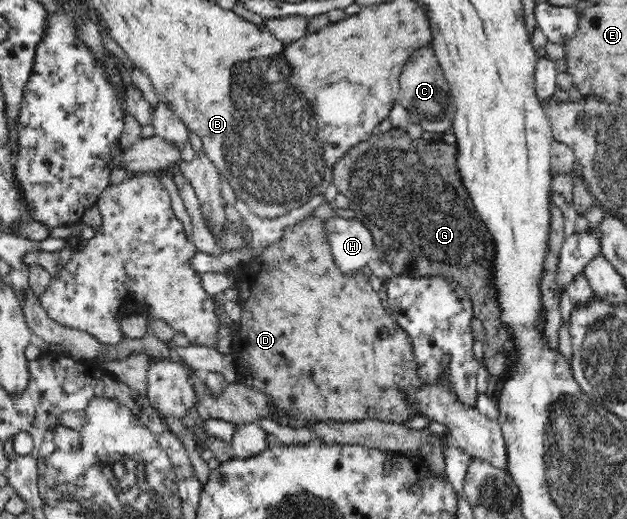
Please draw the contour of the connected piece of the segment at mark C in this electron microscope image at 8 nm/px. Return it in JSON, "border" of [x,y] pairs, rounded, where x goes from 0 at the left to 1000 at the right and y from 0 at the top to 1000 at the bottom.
{"border":[[[686,89],[665,94],[648,118],[636,148],[635,197],[651,214],[652,229],[679,254],[707,258],[719,250],[727,202],[699,114]]]}

